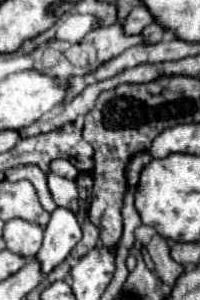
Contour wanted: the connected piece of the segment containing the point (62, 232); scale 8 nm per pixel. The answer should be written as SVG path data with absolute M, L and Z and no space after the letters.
M57 207L51 213L51 219L45 227L43 247L37 253L37 259L41 261L43 273L47 275L59 263L63 263L79 239L81 239L81 227L79 227L75 213L71 209Z

